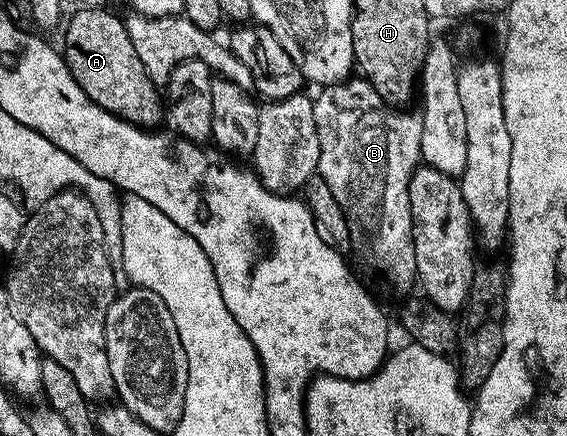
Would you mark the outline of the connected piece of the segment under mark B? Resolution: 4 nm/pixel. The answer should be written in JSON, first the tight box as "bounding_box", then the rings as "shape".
{"bounding_box":[314,76,422,290],"shape":[[[351,76],[334,86],[324,86],[314,98],[316,132],[320,136],[318,174],[332,188],[336,201],[350,222],[350,244],[374,270],[379,270],[398,290],[415,285],[418,277],[414,251],[412,208],[408,204],[408,184],[422,157],[422,119],[417,113],[390,106],[361,76]]]}

